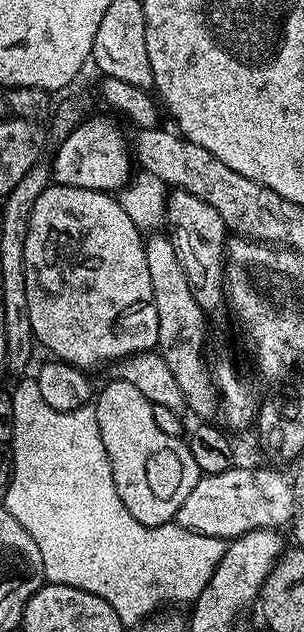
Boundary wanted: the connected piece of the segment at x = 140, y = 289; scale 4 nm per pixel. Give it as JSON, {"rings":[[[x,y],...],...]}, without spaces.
{"rings":[[[50,184],[34,200],[24,253],[26,305],[30,307],[33,339],[39,345],[41,342],[53,359],[89,368],[157,349],[158,315],[152,302],[144,244],[141,230],[126,216],[119,197],[111,193]]]}

